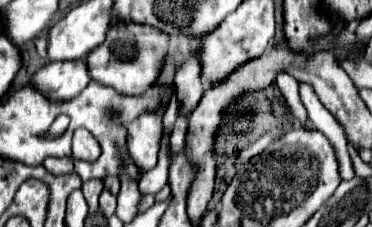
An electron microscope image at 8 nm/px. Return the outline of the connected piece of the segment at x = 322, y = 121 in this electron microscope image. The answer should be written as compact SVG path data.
M301 82L299 84L299 94L301 94L301 102L305 104L305 108L309 112L309 120L313 124L313 128L321 130L333 142L333 146L337 146L337 158L341 158L341 176L343 176L343 180L355 176L353 168L351 168L351 158L347 154L345 130L337 124L335 116L325 106L321 106L315 90L309 84Z

